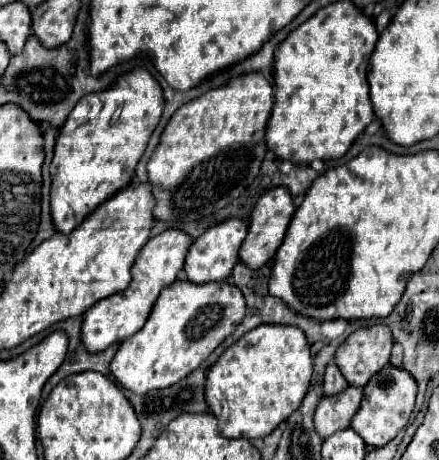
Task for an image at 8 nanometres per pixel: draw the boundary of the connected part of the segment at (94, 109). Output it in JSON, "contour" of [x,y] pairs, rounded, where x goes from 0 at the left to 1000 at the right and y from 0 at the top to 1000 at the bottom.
{"contour":[[[303,150],[298,159],[271,167],[271,176],[253,189],[253,198],[207,202],[194,207],[175,228],[171,241],[153,254],[153,267],[134,280],[130,311],[125,311],[125,337],[116,350],[116,476],[125,489],[125,502],[134,507],[162,507],[189,476],[226,450],[226,441],[244,437],[253,424],[276,415],[298,398],[298,385],[308,380],[308,359],[321,346],[339,298],[349,280],[362,267],[367,241],[371,241],[376,215],[362,180],[349,172],[349,163],[330,150]]]}

